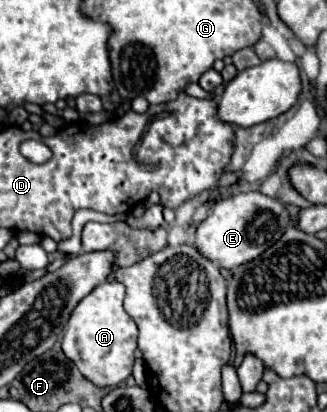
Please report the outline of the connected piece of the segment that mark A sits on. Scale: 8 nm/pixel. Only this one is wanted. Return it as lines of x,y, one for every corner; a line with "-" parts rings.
109,280
105,284
99,284
91,294
87,294
77,304
77,308
73,310
73,314
71,314
71,318
65,326
65,336
63,336
63,342
61,342
65,356
69,360
73,360
77,364
79,372
97,386
117,386
131,376
135,350
137,350
137,324
125,312
123,298
125,298
125,288
123,288
121,282

